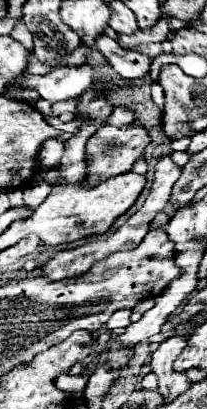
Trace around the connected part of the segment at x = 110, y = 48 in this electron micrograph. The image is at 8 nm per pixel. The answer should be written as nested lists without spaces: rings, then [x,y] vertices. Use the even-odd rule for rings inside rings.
[[[101,35],[95,45],[123,79],[141,79],[145,73],[149,73],[151,57],[123,49],[115,39],[107,35]]]

